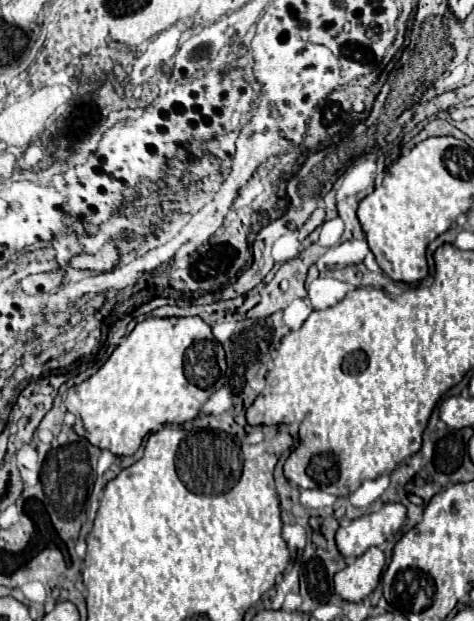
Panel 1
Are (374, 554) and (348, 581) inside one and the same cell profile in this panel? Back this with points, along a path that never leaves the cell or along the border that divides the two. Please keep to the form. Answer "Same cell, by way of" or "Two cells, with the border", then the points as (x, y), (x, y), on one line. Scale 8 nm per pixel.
Same cell, by way of (366, 558), (350, 584)

